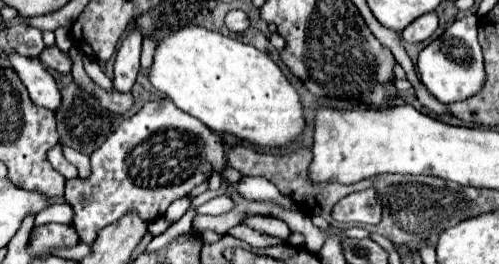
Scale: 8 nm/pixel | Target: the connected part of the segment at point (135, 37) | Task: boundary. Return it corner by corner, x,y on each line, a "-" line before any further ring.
129,27
129,33
125,37
125,41
121,43
119,51
117,51
117,59
115,59
115,79
113,79
113,87
117,91
129,93
137,71
139,71
139,55
141,55
141,39
143,35
133,27

